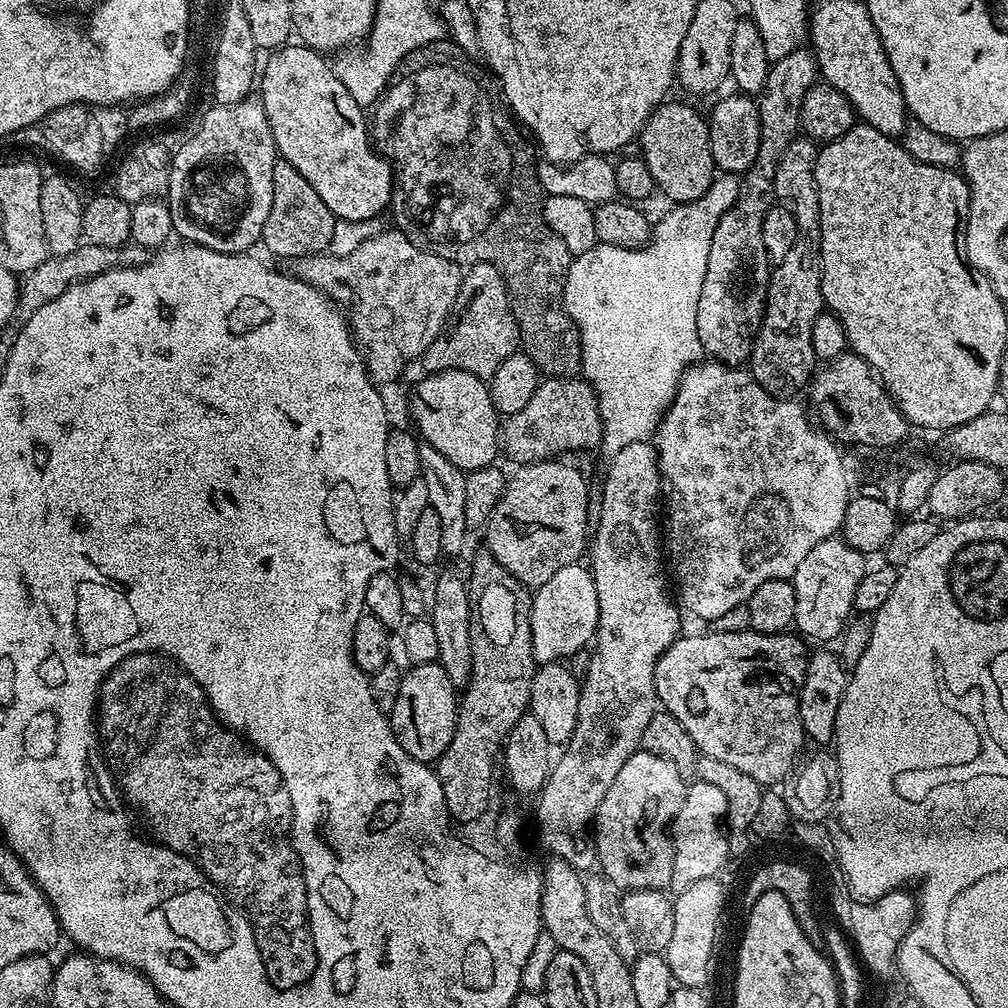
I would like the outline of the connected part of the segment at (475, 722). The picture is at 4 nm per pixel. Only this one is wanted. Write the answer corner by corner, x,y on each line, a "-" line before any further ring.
480,550
473,558
472,577
469,575
466,583
468,599
474,605
470,630
473,648
472,676
458,700
454,738
450,738
450,746
446,746
446,750
434,764
438,782
442,782
442,798
446,802
446,810
457,825
472,824
487,814
488,803
492,800
492,775
498,772
498,753
514,722
518,722
518,718
529,711
530,686
538,667
532,653
530,630
533,593
517,582
486,550

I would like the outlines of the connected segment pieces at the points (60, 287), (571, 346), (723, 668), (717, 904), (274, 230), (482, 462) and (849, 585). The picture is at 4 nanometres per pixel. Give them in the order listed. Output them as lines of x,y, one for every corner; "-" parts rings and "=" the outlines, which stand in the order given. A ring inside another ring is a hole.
84,242
79,248
75,248
65,256
49,255
34,270
23,273
20,285
19,311
24,314
31,314
42,310
46,302
54,302
61,294
66,294
70,286
78,286
90,278
98,278
98,274
106,274
110,270
119,268
133,268
142,266
150,259
149,249
138,246
134,243
127,243
123,248
111,248
110,246
94,246
=
450,38
418,46
418,50
410,50
410,54
402,58
398,69
401,80
397,79
375,105
376,121
373,119
370,124
371,139
377,152
394,161
399,195
401,192
408,199
408,208
396,212
395,227
406,234
414,246
455,264
494,266
494,270
502,274
502,282
506,282
508,305
520,331
523,352
545,377
576,376
580,372
580,335
563,306
564,283
574,254
566,250
566,242
550,230
544,217
546,193
536,173
538,156
533,145
528,145
516,132
506,133
505,141
500,137
492,96
470,77
476,72
476,63
-
428,64
456,64
459,71
434,68
418,76
408,76
416,72
416,68
428,68
=
705,630
701,636
681,635
657,660
654,682
659,707
682,722
686,734
690,734
703,755
734,766
742,776
754,778
761,786
776,786
797,767
796,755
806,744
800,717
800,687
808,669
810,648
807,646
799,635
788,632
763,636
751,630
=
717,877
702,878
694,886
675,893
672,900
674,931
662,955
670,966
673,981
681,988
707,989
712,976
712,951
716,948
716,920
724,916
724,888
=
283,158
277,159
274,166
274,202
270,202
270,218
266,218
266,226
262,237
263,247
268,247
276,256
285,262
297,260
300,256
314,256
328,252
330,234
334,234
337,219
318,198
318,190
290,166
=
466,370
433,372
423,378
417,382
408,404
419,439
434,446
438,454
446,454
466,474
489,467
498,456
501,417
490,398
487,383
479,376
466,374
=
833,538
818,542
818,546
814,546
814,550
810,550
802,562
798,562
790,579
796,603
794,628
801,637
809,641
835,641
843,633
844,625
854,612
852,603
858,582
862,582
866,571
864,560
865,553
854,550
842,538

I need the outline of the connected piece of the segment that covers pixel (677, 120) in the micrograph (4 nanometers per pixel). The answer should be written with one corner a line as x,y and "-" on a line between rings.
665,102
655,108
639,134
639,144
642,158
646,166
650,166
650,174
654,174
657,189
664,191
672,202
689,204
710,190
717,167
710,154
708,122
690,105

